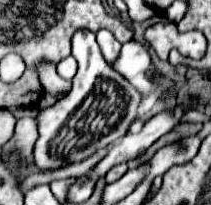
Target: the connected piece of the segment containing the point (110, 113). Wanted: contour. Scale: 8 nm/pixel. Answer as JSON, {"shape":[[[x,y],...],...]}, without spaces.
{"shape":[[[77,30],[71,38],[71,54],[79,62],[71,92],[51,108],[39,114],[39,140],[35,142],[35,164],[39,168],[57,168],[67,162],[81,162],[99,148],[115,146],[135,120],[135,88],[111,70],[95,42],[91,30]]]}

